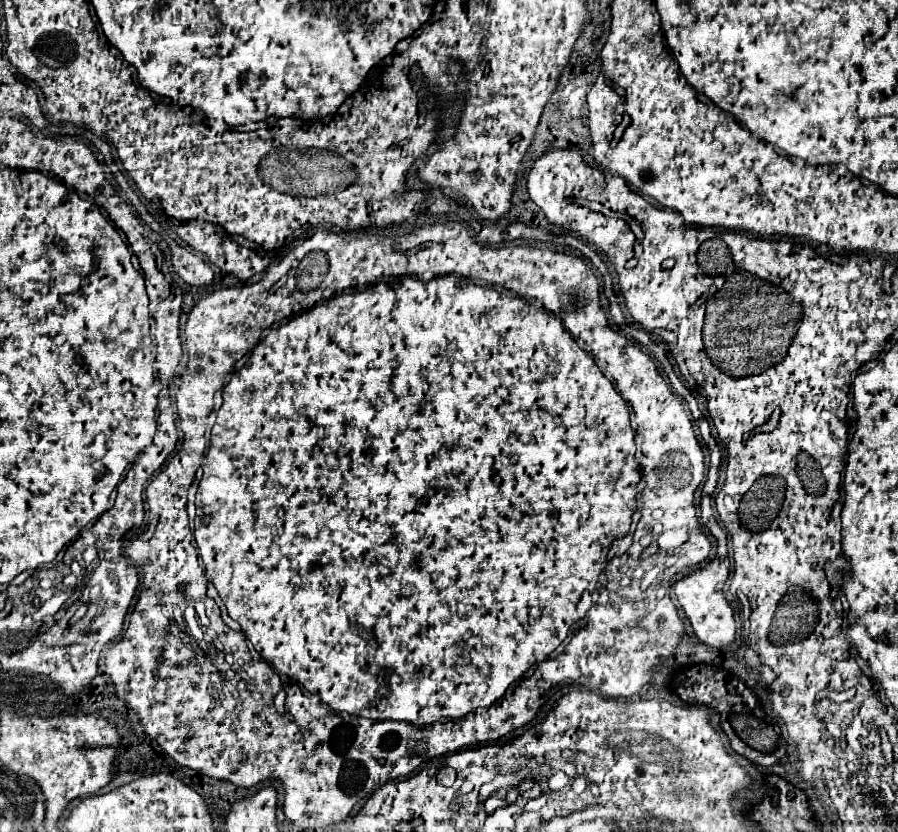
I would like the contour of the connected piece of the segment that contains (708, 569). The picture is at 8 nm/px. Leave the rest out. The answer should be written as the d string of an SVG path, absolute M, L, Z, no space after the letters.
M714 557L698 571L692 571L690 575L686 575L674 583L676 599L678 599L680 607L684 609L688 621L692 623L694 633L698 635L698 639L702 643L706 643L710 647L718 647L718 649L728 647L736 635L736 625L734 625L734 617L732 617L734 613L722 593L726 577L728 577L728 561L724 557Z

